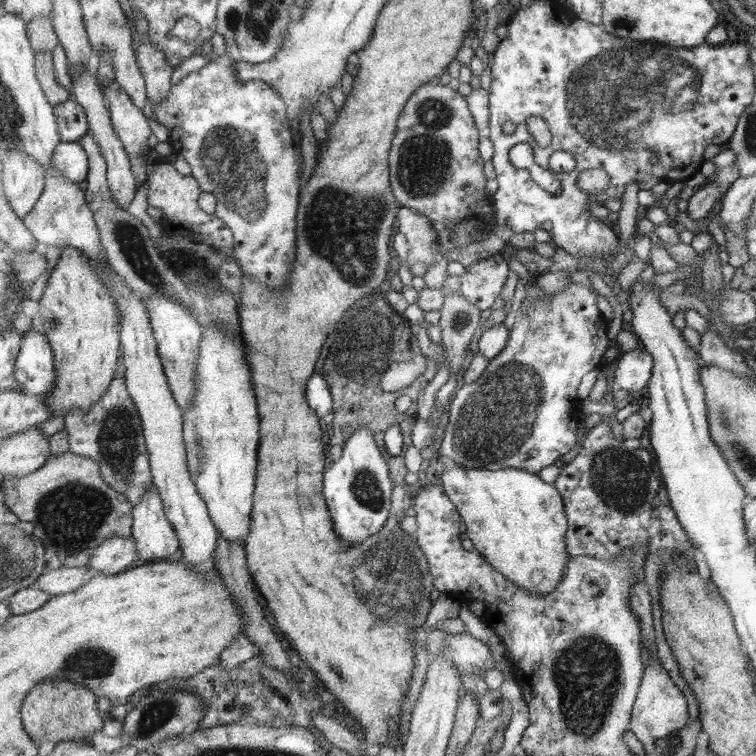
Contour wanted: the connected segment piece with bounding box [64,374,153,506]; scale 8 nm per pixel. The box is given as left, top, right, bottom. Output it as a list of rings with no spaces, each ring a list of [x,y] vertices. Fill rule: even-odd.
[[[122,374],[114,377],[103,397],[88,412],[74,410],[65,415],[68,451],[90,457],[100,465],[101,476],[136,506],[153,486],[149,449],[145,443],[140,412],[129,395]]]

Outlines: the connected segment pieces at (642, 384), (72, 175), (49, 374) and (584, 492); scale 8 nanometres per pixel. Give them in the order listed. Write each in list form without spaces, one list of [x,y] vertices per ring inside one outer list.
[[[644,347],[628,351],[630,352],[615,360],[612,382],[617,388],[638,395],[640,390],[649,386],[654,360]]]
[[[60,141],[55,148],[51,165],[58,169],[61,175],[79,184],[87,177],[89,160],[78,141]]]
[[[30,328],[24,334],[16,360],[17,381],[24,393],[37,394],[45,404],[55,381],[53,352],[41,332]]]
[[[601,421],[587,432],[579,454],[570,463],[561,465],[554,485],[564,497],[565,513],[569,517],[569,530],[565,536],[569,556],[594,556],[598,560],[610,560],[623,556],[629,548],[635,548],[649,539],[649,526],[654,520],[650,503],[658,495],[662,482],[654,474],[650,453],[643,448],[627,450],[622,442],[623,438],[616,437],[612,427]]]

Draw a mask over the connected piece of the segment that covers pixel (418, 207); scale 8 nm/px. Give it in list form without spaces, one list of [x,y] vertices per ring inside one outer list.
[[[440,82],[426,83],[408,99],[397,119],[394,140],[390,147],[390,184],[393,195],[402,207],[410,208],[421,216],[426,216],[436,231],[436,256],[434,265],[455,250],[466,249],[468,245],[480,241],[484,231],[496,228],[492,195],[486,194],[484,160],[478,154],[478,131],[474,126],[473,114],[464,95]]]

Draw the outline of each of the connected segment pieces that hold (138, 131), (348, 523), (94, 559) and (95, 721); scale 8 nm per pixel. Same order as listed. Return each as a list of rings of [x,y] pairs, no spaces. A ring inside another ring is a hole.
[[[114,80],[103,89],[105,102],[111,116],[111,125],[118,140],[127,151],[134,173],[136,184],[139,187],[147,180],[147,158],[142,155],[148,146],[148,136],[152,134],[148,118],[143,110],[133,103],[129,93]]]
[[[362,427],[342,445],[338,461],[331,461],[325,472],[325,497],[333,519],[334,529],[349,544],[361,543],[376,535],[386,525],[390,514],[390,495],[394,482],[386,459],[374,434]]]
[[[113,536],[94,548],[89,560],[89,576],[114,576],[128,568],[137,560],[137,550],[133,536],[120,538]]]
[[[47,679],[26,696],[22,703],[21,721],[24,722],[26,733],[38,746],[46,742],[56,745],[67,741],[90,741],[90,736],[101,733],[104,727],[104,719],[98,714],[100,710],[96,700],[99,698],[86,686],[68,680]]]

